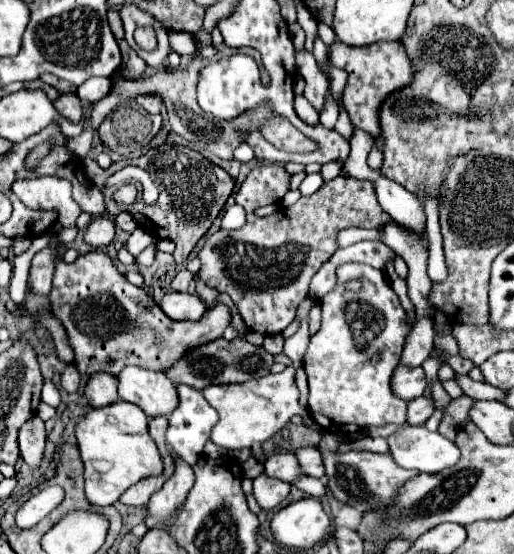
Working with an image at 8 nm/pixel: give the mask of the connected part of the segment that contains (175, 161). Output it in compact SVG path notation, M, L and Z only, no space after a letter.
M160 146L160 148L150 148L146 154L142 154L140 158L134 160L136 166L144 168L152 182L158 186L160 190L160 198L156 200L156 204L144 204L140 198L134 204L124 204L120 206L114 200L114 192L116 188L106 188L104 182L116 172L120 170L120 162L112 164L108 170L102 170L96 160L92 160L90 156L84 158L84 172L86 176L92 180L92 184L96 184L98 188L102 188L104 196L106 196L106 208L108 212L116 214L120 210L128 210L134 220L138 222L138 226L156 236L156 238L168 238L176 242L176 250L174 250L174 258L178 264L182 264L188 254L192 252L192 248L196 246L196 242L206 234L206 230L212 226L214 218L220 214L220 210L224 208L228 196L234 190L234 180L232 176L222 170L220 166L216 166L214 162L210 162L208 158L204 158L200 152L186 148L186 146Z

